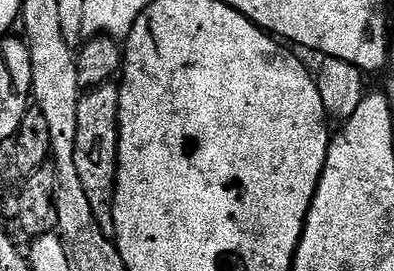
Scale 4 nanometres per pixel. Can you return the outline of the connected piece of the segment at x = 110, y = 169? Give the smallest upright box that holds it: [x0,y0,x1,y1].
[76,82,120,226]

